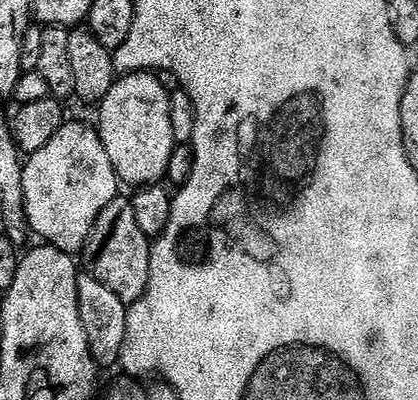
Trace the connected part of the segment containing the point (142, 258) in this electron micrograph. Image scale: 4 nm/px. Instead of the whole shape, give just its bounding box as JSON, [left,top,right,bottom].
[80,197,151,306]

